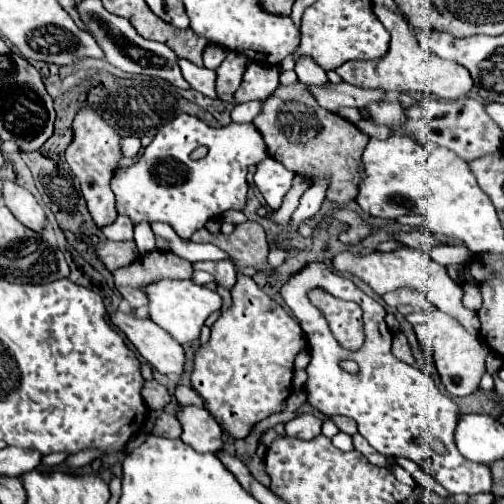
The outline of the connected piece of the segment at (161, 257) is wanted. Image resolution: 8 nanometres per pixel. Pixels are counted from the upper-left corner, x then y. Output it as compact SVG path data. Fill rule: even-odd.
M148 254L140 256L130 266L124 266L114 272L114 284L120 290L120 294L134 306L146 306L148 298L144 288L162 278L190 278L192 276L192 264L180 256L174 254Z

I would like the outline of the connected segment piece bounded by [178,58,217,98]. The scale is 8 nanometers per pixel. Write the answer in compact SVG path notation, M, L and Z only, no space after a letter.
M183 58L178 59L178 65L181 68L185 80L193 89L210 98L217 98L215 92L215 70L208 69L204 66L198 67Z

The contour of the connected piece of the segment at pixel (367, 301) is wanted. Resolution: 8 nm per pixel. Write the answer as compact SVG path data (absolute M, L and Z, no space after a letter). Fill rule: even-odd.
M308 262L302 270L292 274L286 284L280 288L284 302L292 308L310 346L310 364L306 368L308 380L304 390L308 392L308 404L320 410L326 416L344 414L358 422L358 432L362 434L362 420L374 422L374 446L380 454L386 456L404 456L416 462L424 472L428 472L434 480L438 480L450 494L480 494L492 490L492 474L488 466L478 466L458 454L454 446L454 430L458 426L458 404L452 398L418 398L418 394L434 394L434 382L418 368L398 360L392 354L392 332L384 322L386 310L368 294L364 294L350 278L338 276L330 272L324 262ZM314 286L324 288L342 300L354 300L364 310L364 330L366 344L358 352L348 352L338 346L334 340L326 318L322 312L310 304L306 292ZM352 358L358 366L358 374L346 372L340 362ZM430 438L440 438L446 444L444 454L436 454L428 441Z

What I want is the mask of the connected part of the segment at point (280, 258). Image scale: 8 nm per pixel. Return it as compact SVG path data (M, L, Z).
M272 246L270 254L268 254L268 266L276 268L276 266L280 266L284 262L284 258L286 258L286 250L280 248L280 246Z

